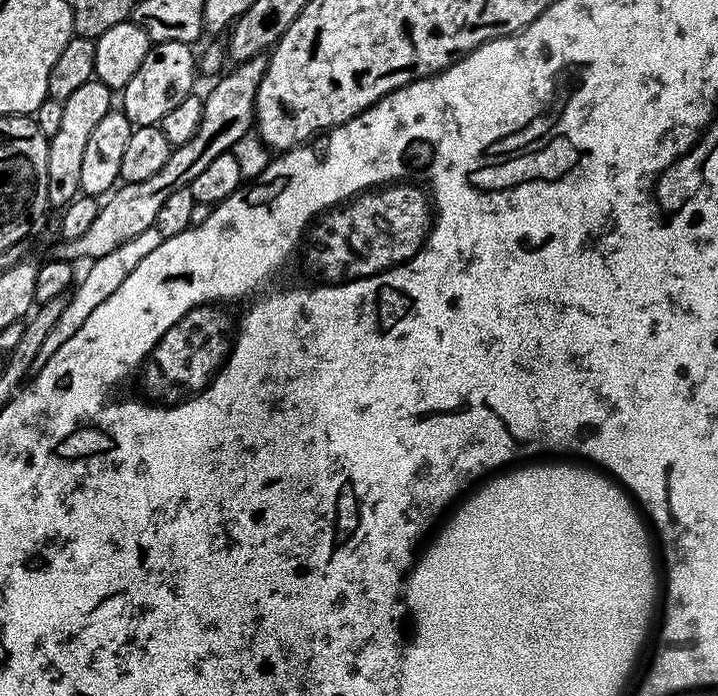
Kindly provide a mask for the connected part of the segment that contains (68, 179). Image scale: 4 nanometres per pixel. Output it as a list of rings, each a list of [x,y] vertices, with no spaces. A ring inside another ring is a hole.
[[[94,78],[86,82],[86,86],[74,90],[74,94],[70,94],[70,98],[64,100],[62,122],[58,134],[54,134],[48,141],[46,158],[46,190],[49,205],[53,209],[63,210],[67,208],[70,201],[81,195],[82,153],[86,151],[86,142],[90,139],[94,126],[98,126],[98,121],[106,118],[106,114],[113,111],[112,96],[114,96],[113,89]]]

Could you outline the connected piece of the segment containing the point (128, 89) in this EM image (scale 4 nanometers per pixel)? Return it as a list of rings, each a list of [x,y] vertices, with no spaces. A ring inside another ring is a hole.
[[[182,42],[153,43],[149,47],[146,58],[142,58],[142,66],[138,66],[134,78],[130,78],[130,82],[122,89],[122,111],[133,126],[159,125],[160,120],[166,118],[166,114],[170,114],[178,102],[182,102],[182,98],[193,95],[192,83],[198,77],[198,56],[192,51],[193,45]]]

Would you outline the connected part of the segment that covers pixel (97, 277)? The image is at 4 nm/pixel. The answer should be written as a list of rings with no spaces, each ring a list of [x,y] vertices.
[[[156,227],[142,230],[142,234],[138,234],[138,238],[130,238],[130,242],[122,242],[122,246],[118,246],[118,250],[110,250],[110,254],[99,256],[87,265],[88,273],[81,280],[79,277],[78,283],[71,289],[66,310],[62,310],[62,318],[58,318],[58,322],[54,322],[54,330],[50,330],[50,334],[46,334],[42,347],[38,349],[38,358],[34,358],[32,363],[33,369],[39,370],[42,366],[46,366],[46,362],[54,354],[54,350],[59,350],[80,329],[82,322],[86,322],[86,318],[90,318],[90,313],[99,304],[106,302],[106,298],[110,298],[110,294],[114,294],[114,290],[118,290],[118,286],[122,286],[122,282],[130,275],[130,270],[134,270],[134,266],[138,266],[138,262],[142,262],[142,258],[146,258],[146,254],[150,254],[150,250],[157,248],[161,239]]]

